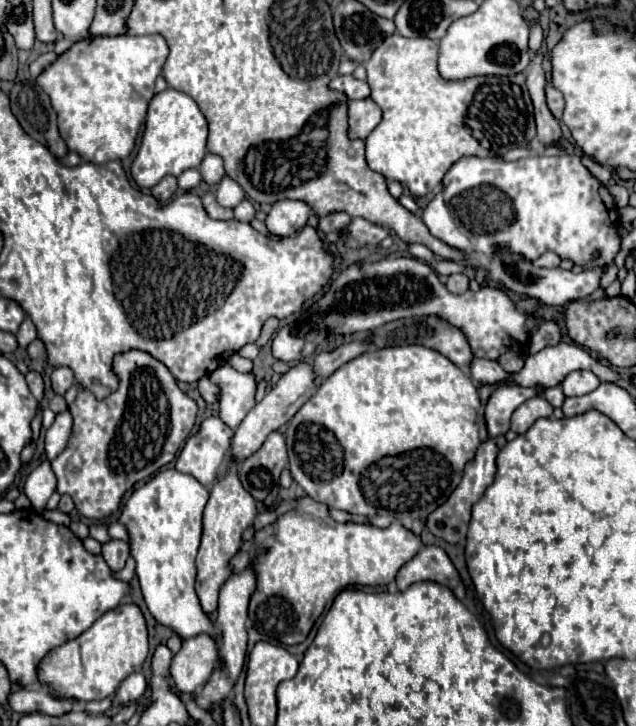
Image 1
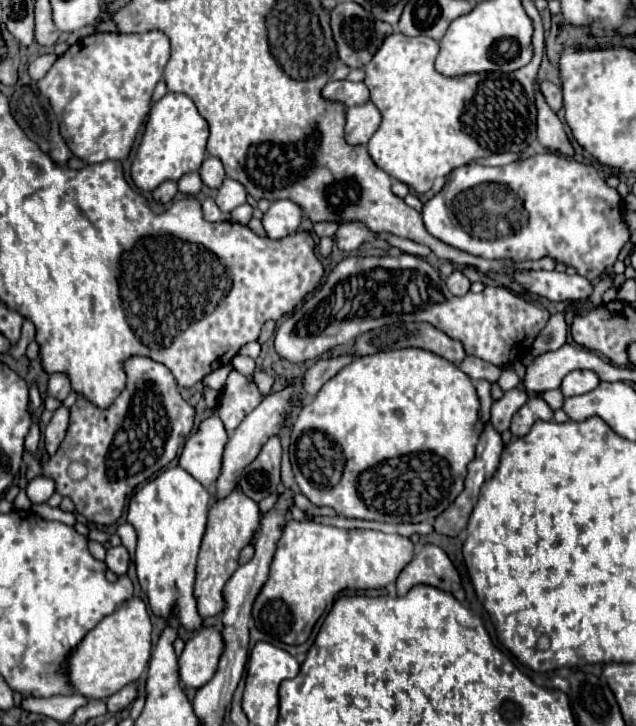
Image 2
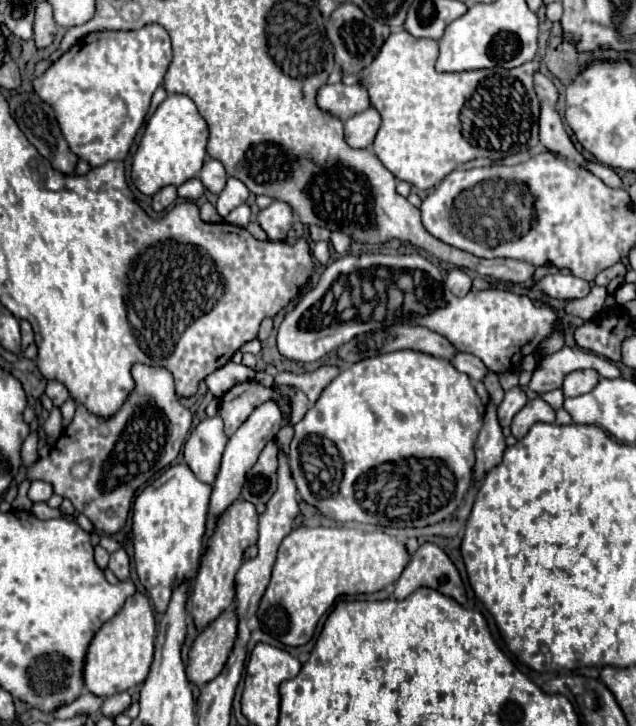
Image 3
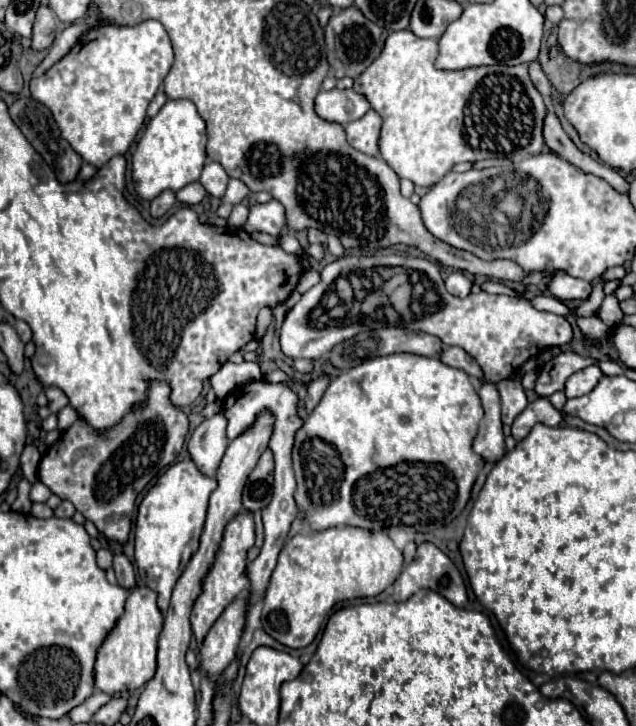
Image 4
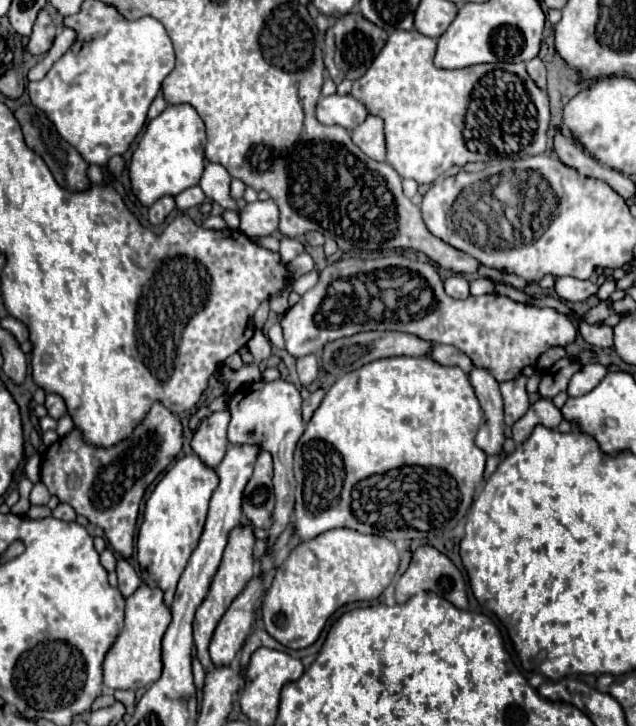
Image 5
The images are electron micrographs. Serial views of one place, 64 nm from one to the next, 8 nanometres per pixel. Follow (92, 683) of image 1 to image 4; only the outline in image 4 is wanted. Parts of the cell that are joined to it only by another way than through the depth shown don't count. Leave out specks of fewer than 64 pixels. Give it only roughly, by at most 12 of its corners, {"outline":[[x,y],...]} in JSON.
{"outline":[[136,586],[96,658],[96,688],[136,690],[156,674],[164,614]]}

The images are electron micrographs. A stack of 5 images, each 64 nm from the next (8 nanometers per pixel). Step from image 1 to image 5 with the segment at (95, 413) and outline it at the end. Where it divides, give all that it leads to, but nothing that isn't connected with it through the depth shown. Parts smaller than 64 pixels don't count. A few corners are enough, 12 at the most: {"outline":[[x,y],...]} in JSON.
{"outline":[[154,404],[132,436],[46,450],[52,496],[100,526],[128,560],[144,492],[180,450]]}

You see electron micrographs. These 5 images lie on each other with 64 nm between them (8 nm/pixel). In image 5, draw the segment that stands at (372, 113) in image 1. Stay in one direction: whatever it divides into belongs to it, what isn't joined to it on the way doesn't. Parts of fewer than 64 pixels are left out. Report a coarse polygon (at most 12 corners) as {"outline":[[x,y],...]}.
{"outline":[[368,116],[352,142],[372,160],[386,162],[384,122]]}

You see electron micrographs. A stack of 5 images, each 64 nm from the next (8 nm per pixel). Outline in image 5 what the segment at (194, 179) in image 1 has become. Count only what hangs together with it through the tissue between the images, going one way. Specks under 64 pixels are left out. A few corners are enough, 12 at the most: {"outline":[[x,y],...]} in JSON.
{"outline":[[200,186],[178,194],[176,208],[180,212],[200,206],[204,202],[204,192]]}

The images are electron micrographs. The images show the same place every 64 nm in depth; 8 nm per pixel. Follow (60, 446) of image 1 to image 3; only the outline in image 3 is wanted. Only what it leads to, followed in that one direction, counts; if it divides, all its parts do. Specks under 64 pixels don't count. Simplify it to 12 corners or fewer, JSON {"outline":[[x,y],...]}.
{"outline":[[52,408],[44,422],[50,444],[62,432],[62,416],[58,408]]}

